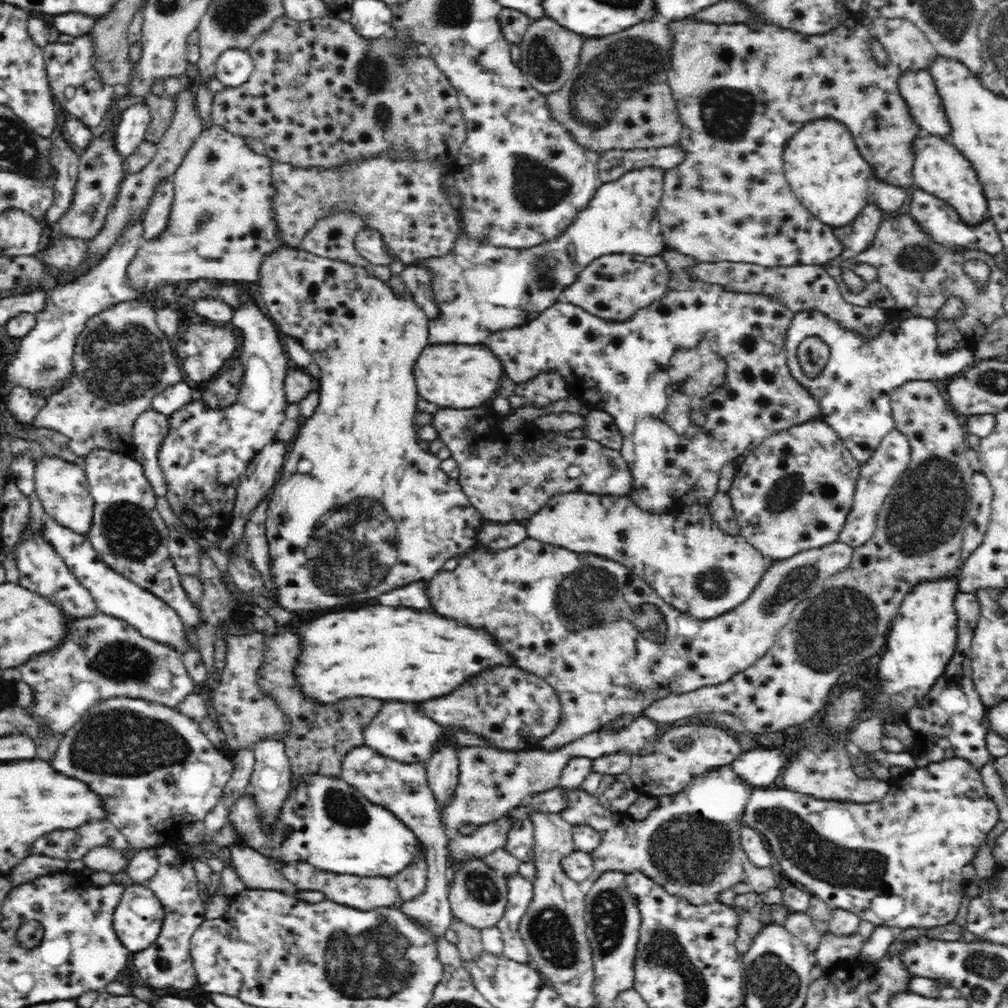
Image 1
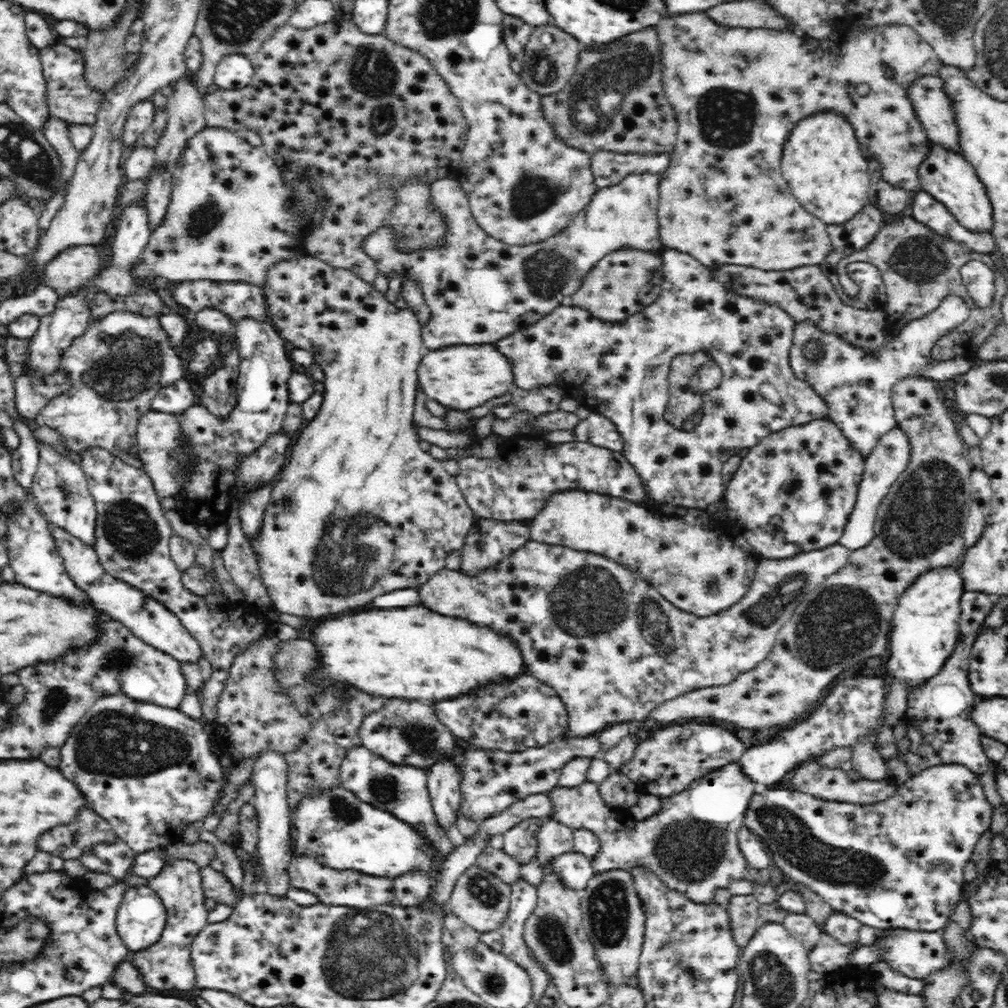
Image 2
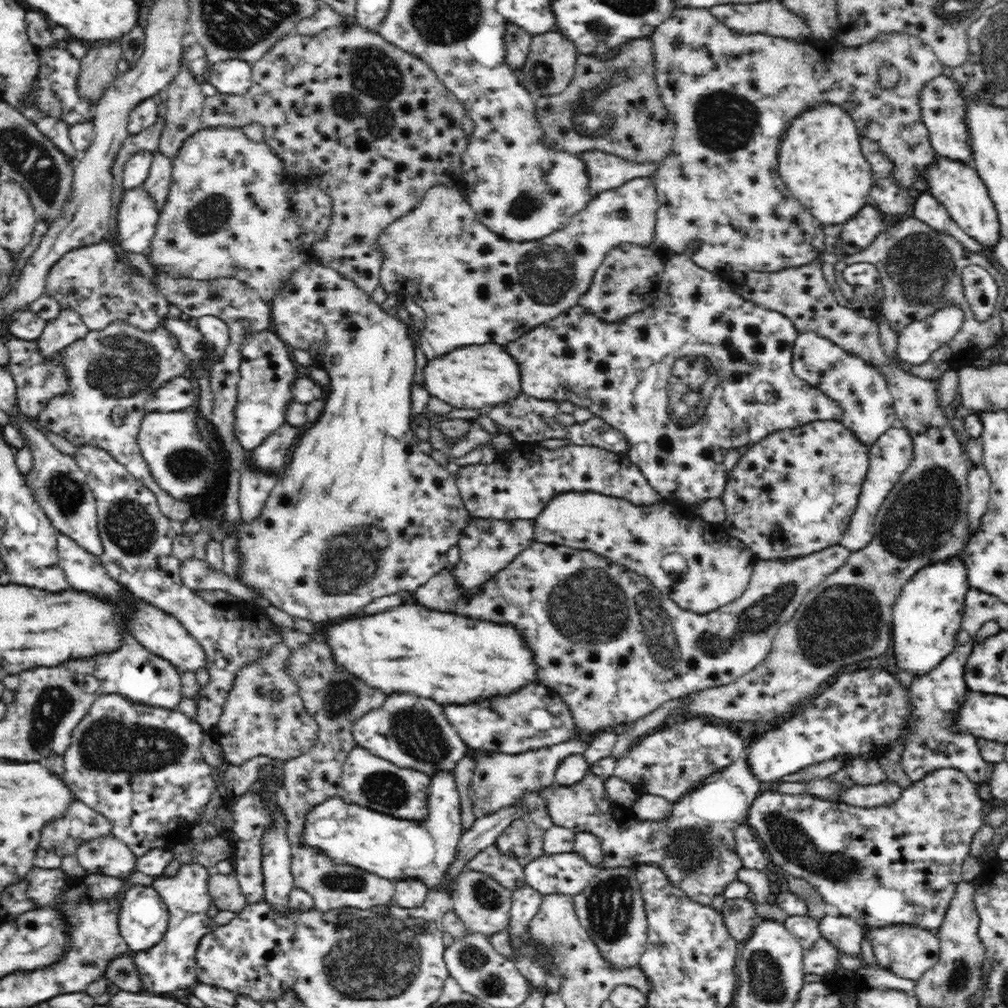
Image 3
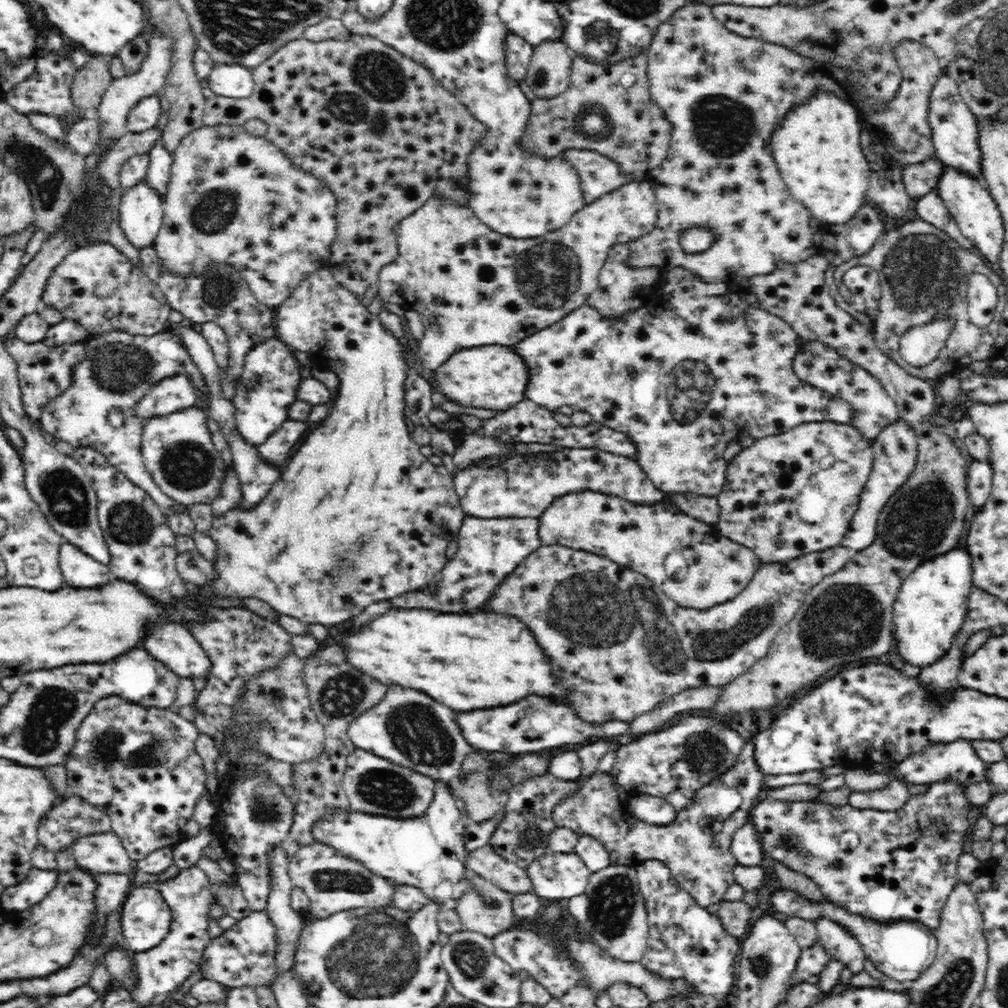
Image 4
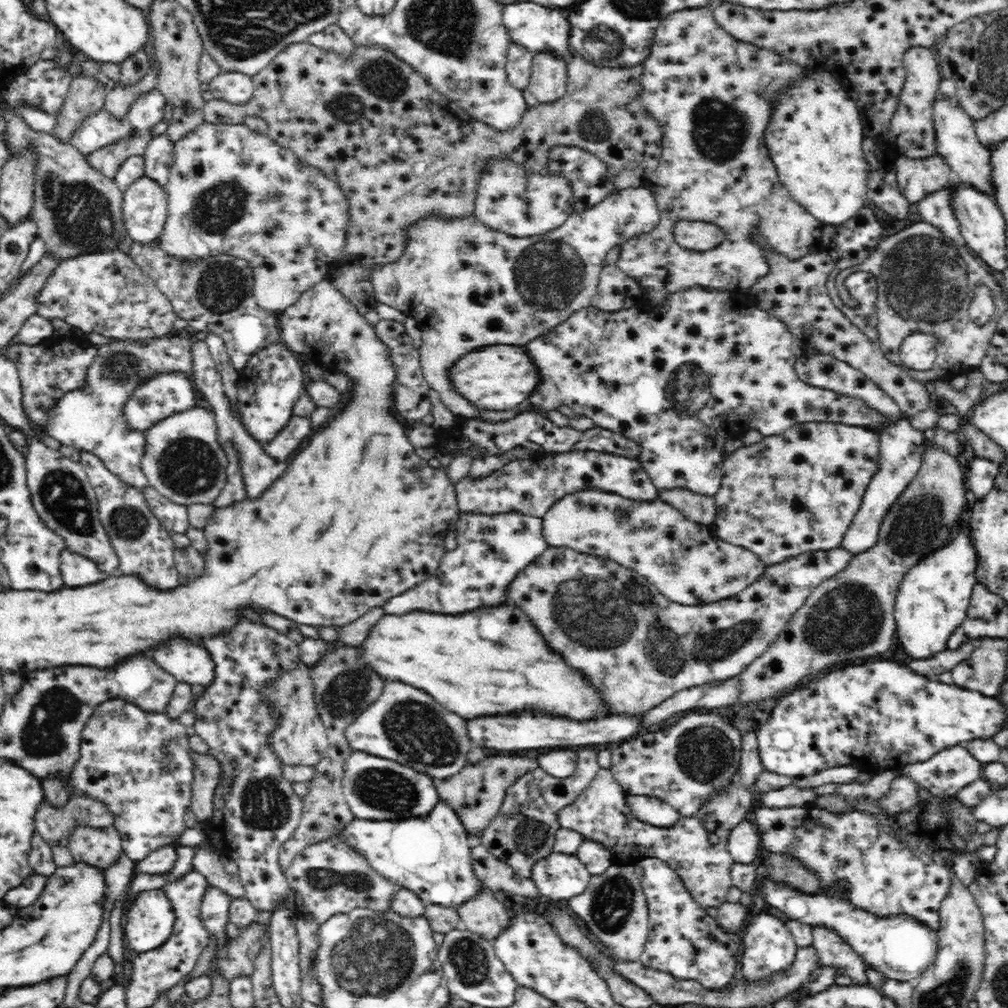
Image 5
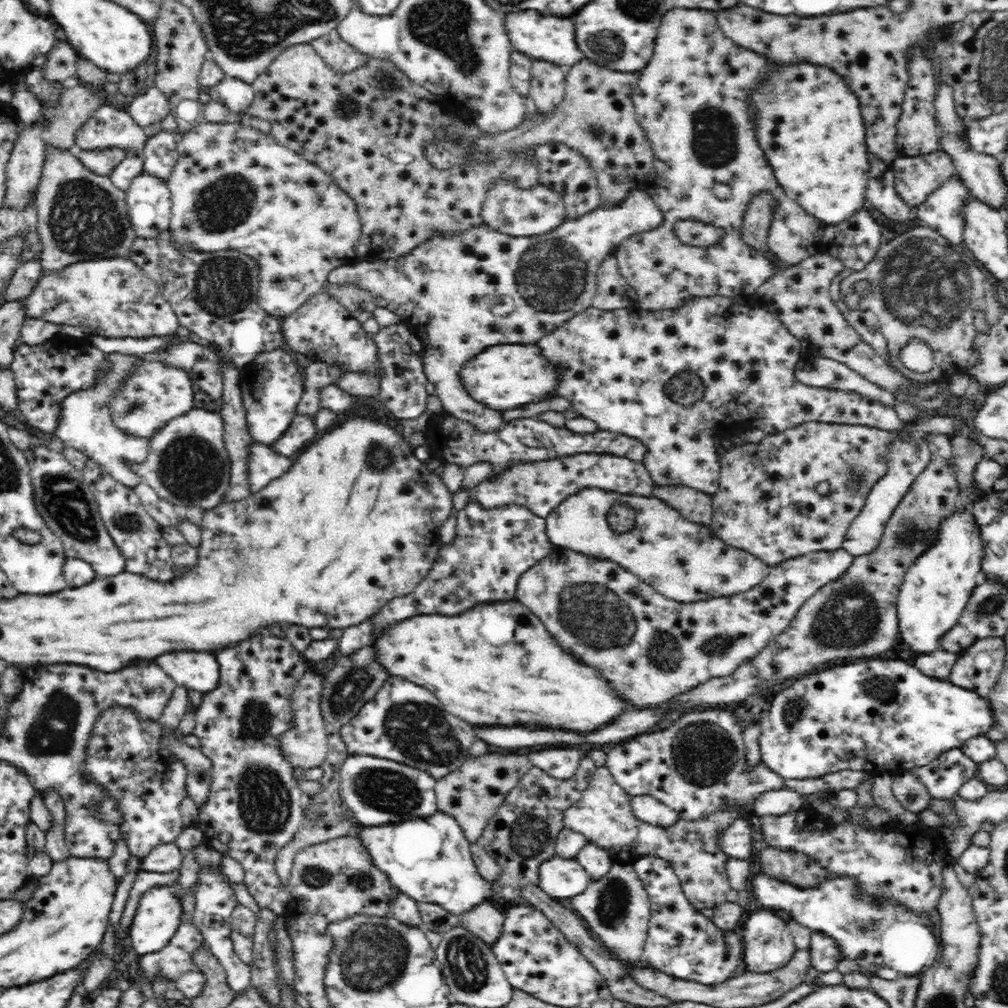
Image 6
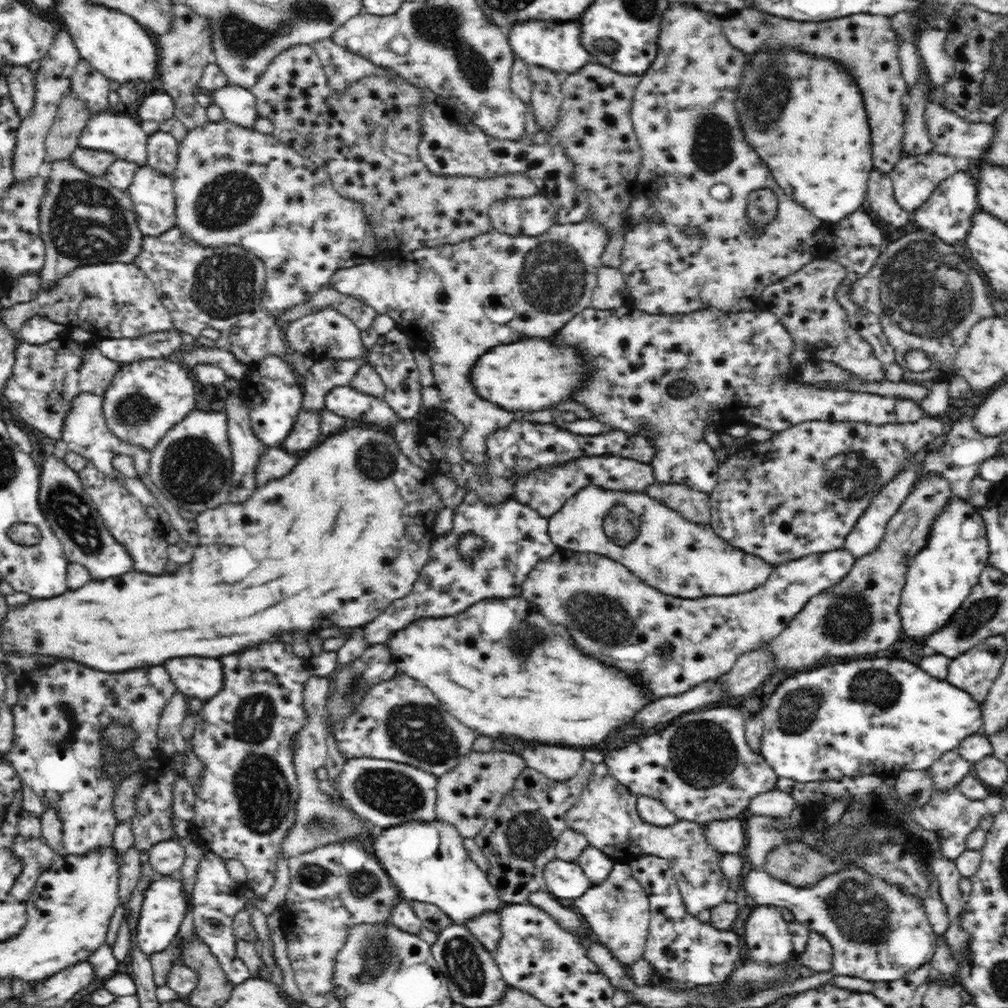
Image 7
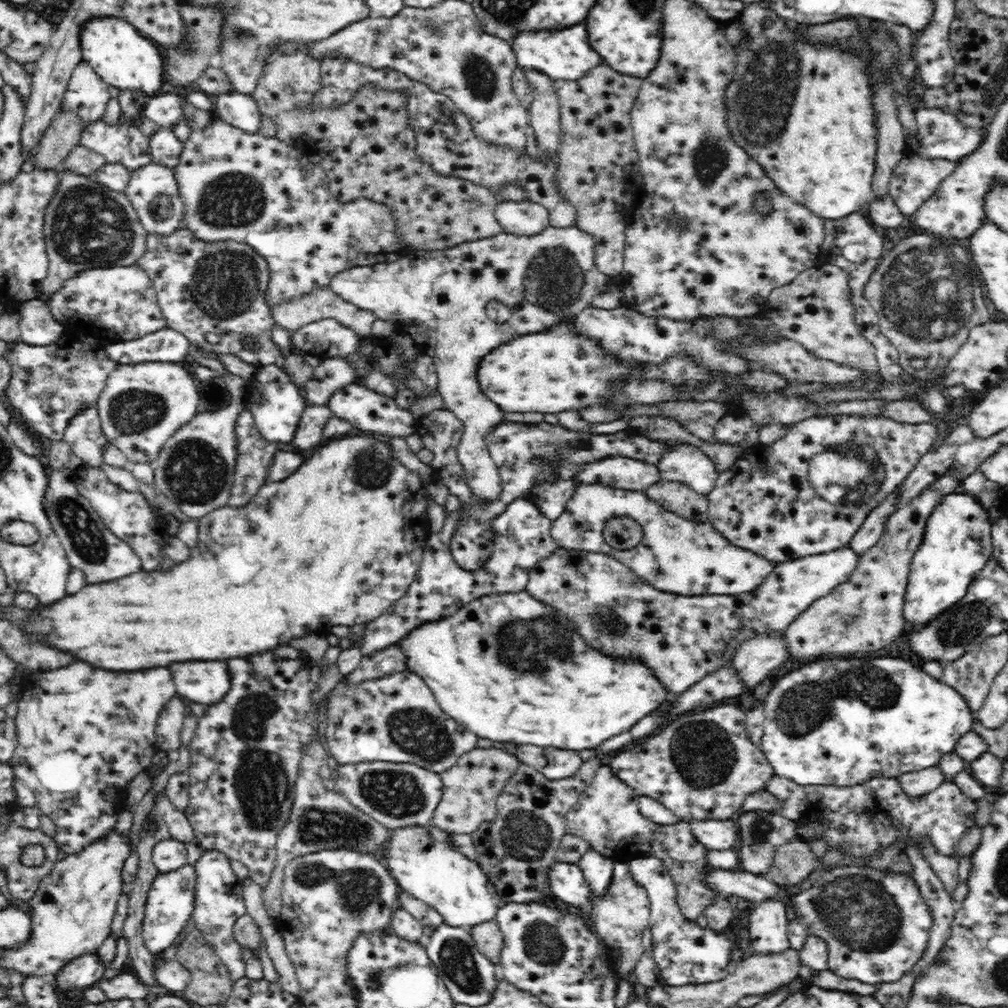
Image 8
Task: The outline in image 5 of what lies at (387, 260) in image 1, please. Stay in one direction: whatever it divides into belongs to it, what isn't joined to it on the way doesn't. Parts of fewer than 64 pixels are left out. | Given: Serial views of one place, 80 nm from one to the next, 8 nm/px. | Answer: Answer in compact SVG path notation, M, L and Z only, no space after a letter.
M646 186L615 190L609 196L606 196L604 200L599 201L598 204L594 204L594 206L582 209L581 211L574 211L560 228L556 228L540 236L531 236L528 238L516 238L504 234L503 232L498 232L492 227L480 222L473 212L468 213L467 215L454 215L450 217L444 215L444 213L441 213L440 211L432 211L424 217L419 217L415 221L411 221L410 224L403 228L403 232L405 232L405 245L403 245L402 256L399 256L390 264L382 265L373 273L372 280L374 283L374 291L376 291L376 300L379 303L390 305L407 315L418 319L421 340L417 344L417 347L421 358L421 371L426 382L434 388L434 390L438 391L443 403L454 415L456 415L458 420L480 419L481 411L478 408L470 406L466 400L462 400L462 396L458 396L456 392L452 392L446 374L446 370L450 368L450 364L452 364L461 354L464 354L464 352L472 352L482 347L492 346L492 344L510 344L510 346L522 347L524 344L529 343L530 340L549 332L551 328L554 328L554 326L560 324L563 320L566 320L566 318L578 309L589 307L591 305L592 297L598 290L599 276L602 266L605 263L607 252L613 246L621 245L636 235L650 232L653 228L656 228L659 218L658 203L656 203L653 193Z

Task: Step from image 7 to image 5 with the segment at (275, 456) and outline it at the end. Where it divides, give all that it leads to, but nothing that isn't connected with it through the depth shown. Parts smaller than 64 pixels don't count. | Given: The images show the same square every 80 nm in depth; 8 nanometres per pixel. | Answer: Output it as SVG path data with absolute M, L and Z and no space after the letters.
M189 334L184 335L190 341L189 349L193 358L193 384L196 386L196 391L204 396L204 400L209 406L209 411L217 424L217 436L235 450L247 498L256 500L272 486L272 482L280 478L286 470L287 462L278 462L270 458L264 452L262 444L251 438L247 430L244 430L242 421L232 407L232 401L225 393L224 383L221 381L216 361L212 358L207 343L205 340L200 340L200 338L195 338Z

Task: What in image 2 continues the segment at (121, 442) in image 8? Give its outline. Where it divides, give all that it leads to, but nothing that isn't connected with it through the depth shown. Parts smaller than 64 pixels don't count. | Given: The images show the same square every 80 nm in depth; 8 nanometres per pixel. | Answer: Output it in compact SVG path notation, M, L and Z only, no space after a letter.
M185 378L177 380L173 385L163 388L154 396L151 410L178 415L198 400L193 389L194 386Z

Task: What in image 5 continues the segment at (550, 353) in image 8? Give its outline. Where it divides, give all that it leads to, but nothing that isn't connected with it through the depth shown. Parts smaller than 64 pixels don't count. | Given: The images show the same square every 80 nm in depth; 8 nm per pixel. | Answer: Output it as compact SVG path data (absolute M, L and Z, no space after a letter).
M489 346L476 352L461 354L450 366L447 374L452 390L466 398L481 412L486 410L514 410L538 382L534 364L521 346Z

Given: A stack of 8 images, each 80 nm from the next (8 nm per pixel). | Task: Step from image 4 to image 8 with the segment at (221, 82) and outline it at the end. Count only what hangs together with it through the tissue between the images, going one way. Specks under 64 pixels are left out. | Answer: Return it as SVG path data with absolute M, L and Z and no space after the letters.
M226 92L216 96L216 109L221 119L245 132L256 133L261 130L262 114L258 104L250 94Z

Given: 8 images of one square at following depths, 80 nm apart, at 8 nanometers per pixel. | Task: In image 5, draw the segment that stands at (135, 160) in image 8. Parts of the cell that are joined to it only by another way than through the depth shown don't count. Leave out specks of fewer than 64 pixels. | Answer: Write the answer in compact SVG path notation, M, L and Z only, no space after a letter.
M102 110L84 120L72 133L68 143L75 146L84 156L88 156L103 146L134 135L127 119L116 121Z

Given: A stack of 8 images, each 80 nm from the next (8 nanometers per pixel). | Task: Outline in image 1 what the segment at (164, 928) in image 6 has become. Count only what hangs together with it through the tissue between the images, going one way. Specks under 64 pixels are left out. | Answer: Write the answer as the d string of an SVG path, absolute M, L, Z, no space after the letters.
M146 885L125 886L113 913L113 927L131 953L146 950L158 938L164 913L159 898Z

